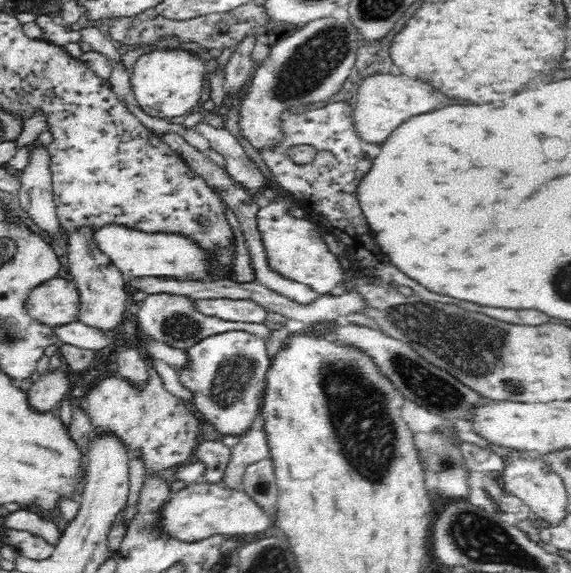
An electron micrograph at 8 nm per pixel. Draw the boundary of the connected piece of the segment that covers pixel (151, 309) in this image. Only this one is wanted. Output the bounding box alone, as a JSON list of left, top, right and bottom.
[134,292,269,350]

